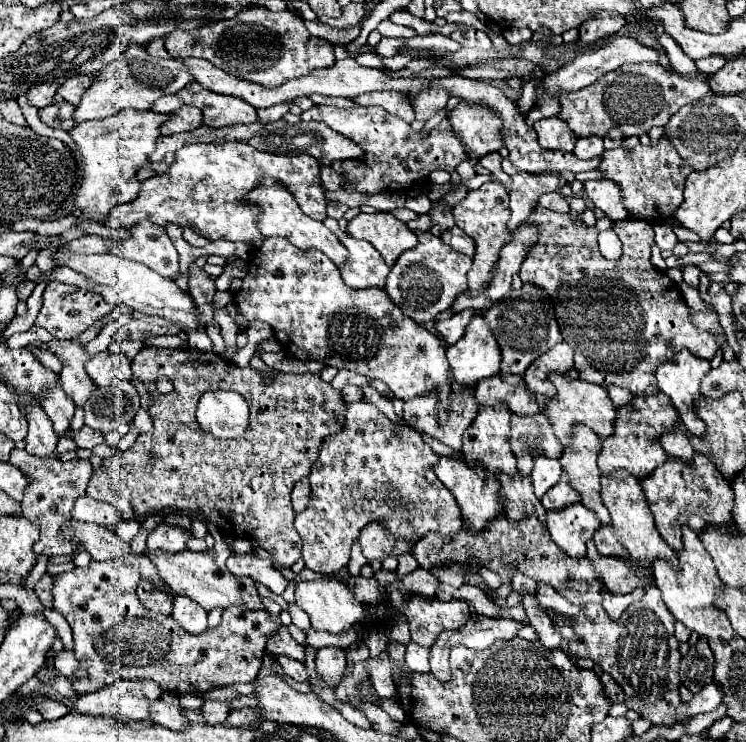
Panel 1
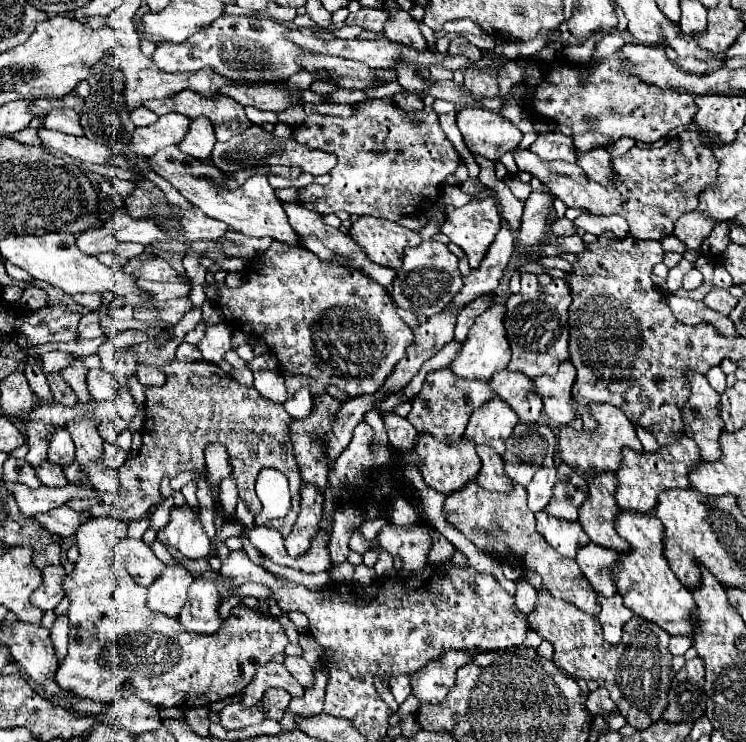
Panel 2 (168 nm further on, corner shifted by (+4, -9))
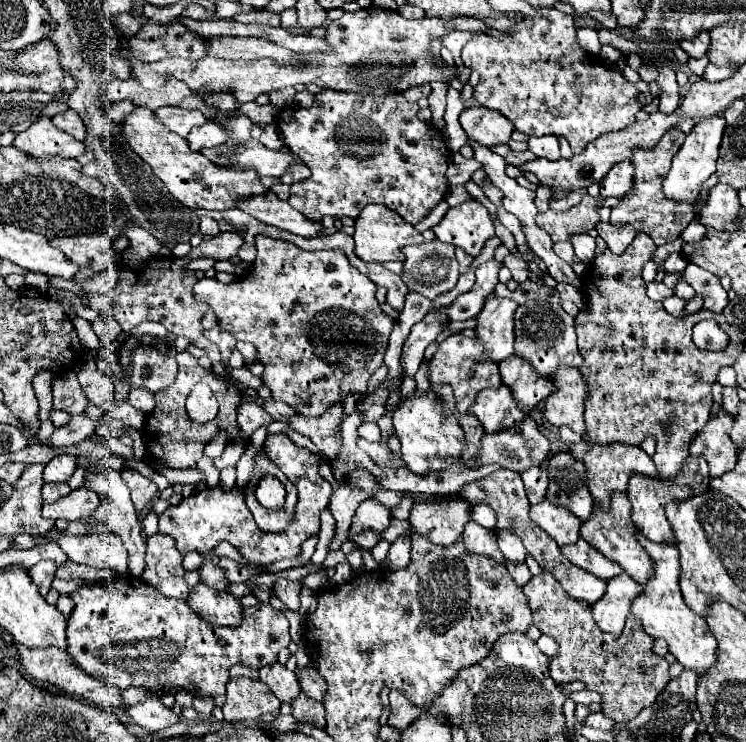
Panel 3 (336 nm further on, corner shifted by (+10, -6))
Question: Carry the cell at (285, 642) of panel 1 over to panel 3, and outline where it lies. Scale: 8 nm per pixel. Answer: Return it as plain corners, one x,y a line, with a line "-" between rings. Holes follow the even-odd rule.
310,665
310,667
304,667
300,669
302,673
302,679
300,679
300,687
302,691
314,699
314,701
324,701
324,695
326,695
326,681
320,677
320,673

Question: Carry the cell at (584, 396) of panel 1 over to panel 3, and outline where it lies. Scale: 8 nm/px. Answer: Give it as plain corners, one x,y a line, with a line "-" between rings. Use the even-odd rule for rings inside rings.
578,443
570,447
570,453
584,461
586,469
588,469
588,489
594,497
594,501
598,503
598,507
602,511
610,511
610,497
612,493
626,493
628,489
628,481
632,475
648,475
648,477
658,477
656,475
656,465
652,461
652,457
648,457
640,447
634,445
624,445
624,443
610,443
610,445
586,445
586,443

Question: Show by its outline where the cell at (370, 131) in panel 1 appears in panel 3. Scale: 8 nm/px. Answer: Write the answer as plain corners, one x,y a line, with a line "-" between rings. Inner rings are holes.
322,89
316,95
312,107
286,107
278,115
278,131
284,139
284,145
302,157
312,175
304,181
298,181
290,189
288,203
300,211
306,219
320,223
326,215
330,217
352,217
356,219
360,211
370,203
382,203
398,211
402,219
416,225
422,221
444,197
448,191
448,157
450,151
444,143
442,131
434,129
430,123
424,123
416,117
418,103
410,103
404,95
386,95
386,97
362,97
350,93
338,93
332,89

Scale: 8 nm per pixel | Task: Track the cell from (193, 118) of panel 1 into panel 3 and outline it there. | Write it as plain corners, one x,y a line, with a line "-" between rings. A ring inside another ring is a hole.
206,123
204,127
194,127
188,135
188,143
190,143
192,151
222,145
222,143
226,143
226,139
228,139
226,129
216,123

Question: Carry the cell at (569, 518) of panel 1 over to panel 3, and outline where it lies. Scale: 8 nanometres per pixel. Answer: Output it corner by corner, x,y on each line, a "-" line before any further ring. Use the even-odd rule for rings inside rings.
544,499
542,503
530,509
530,519
538,527
542,527
560,547
568,543
576,543
580,539
578,531
580,531
582,519
578,519
564,507
550,503
548,499

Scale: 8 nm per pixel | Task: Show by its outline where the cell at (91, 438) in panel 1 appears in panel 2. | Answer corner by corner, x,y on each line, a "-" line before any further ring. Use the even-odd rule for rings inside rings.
110,442
102,444
102,456
100,456
100,460
104,462
104,466
118,470
124,464
126,456
128,454
124,450
120,450
116,444
110,444

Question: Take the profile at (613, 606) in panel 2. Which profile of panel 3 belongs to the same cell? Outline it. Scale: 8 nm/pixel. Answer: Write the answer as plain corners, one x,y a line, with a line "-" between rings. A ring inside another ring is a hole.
618,575
616,579
608,581
608,589
596,605
592,605
592,615
598,627
606,633
620,635
630,615
632,601
644,593
642,585
636,583
630,575

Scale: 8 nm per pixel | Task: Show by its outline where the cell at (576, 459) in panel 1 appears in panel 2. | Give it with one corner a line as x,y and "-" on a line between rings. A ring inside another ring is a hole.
612,472
598,474
596,480
590,482
588,498
580,506
578,522
582,524
584,532
590,536
594,544
616,550
616,552
626,552
628,542
622,540
612,526
612,518
618,512
618,504
614,502
616,484
618,482
614,482

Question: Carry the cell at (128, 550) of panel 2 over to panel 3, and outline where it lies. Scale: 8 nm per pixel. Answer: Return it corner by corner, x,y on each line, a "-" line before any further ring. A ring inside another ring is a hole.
60,535
58,545
78,565
88,565
96,569
116,569
124,575
128,573
128,555
118,535

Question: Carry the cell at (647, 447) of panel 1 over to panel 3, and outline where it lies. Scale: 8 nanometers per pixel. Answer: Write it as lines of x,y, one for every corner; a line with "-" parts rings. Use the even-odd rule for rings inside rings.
688,457
682,471
672,477
672,479
646,479
644,475
632,475
630,483
628,483
628,499
632,503
632,519
636,523
636,527
640,529
640,533
656,543
668,543
668,545
676,545
676,537
674,531
666,519
666,505
672,501
684,501
688,497
700,495
704,491
708,491
708,483
710,483
710,475
708,475
708,463
700,457

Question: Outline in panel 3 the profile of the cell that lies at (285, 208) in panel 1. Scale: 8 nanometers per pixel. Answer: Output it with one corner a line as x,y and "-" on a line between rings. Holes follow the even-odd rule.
134,107
134,111
126,115
126,119
122,121
122,135
126,137
130,149
152,167
158,179
162,179
170,195
188,209
214,209
214,211
234,209
236,207
234,197
266,193
256,171
252,169
238,171
232,167
220,167
208,161
202,153
190,151
188,141
168,131
154,115
154,111
150,111
148,107

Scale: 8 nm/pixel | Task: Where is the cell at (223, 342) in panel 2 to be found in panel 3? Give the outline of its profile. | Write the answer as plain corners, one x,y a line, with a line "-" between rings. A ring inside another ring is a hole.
218,233
214,241
203,241
198,249
192,249
186,257
148,257
142,261
134,259
122,259
114,265
116,269
116,285
108,293
88,293
90,309
98,313
112,311
116,321
124,331
132,331
142,321
156,321
162,323
172,335
184,335
190,343
202,337
202,325
200,319
208,311
208,303
198,303
194,299
192,287
196,283
196,271
186,269
194,259
210,257
215,260
230,260
238,255
238,249
242,247
242,237
236,233

